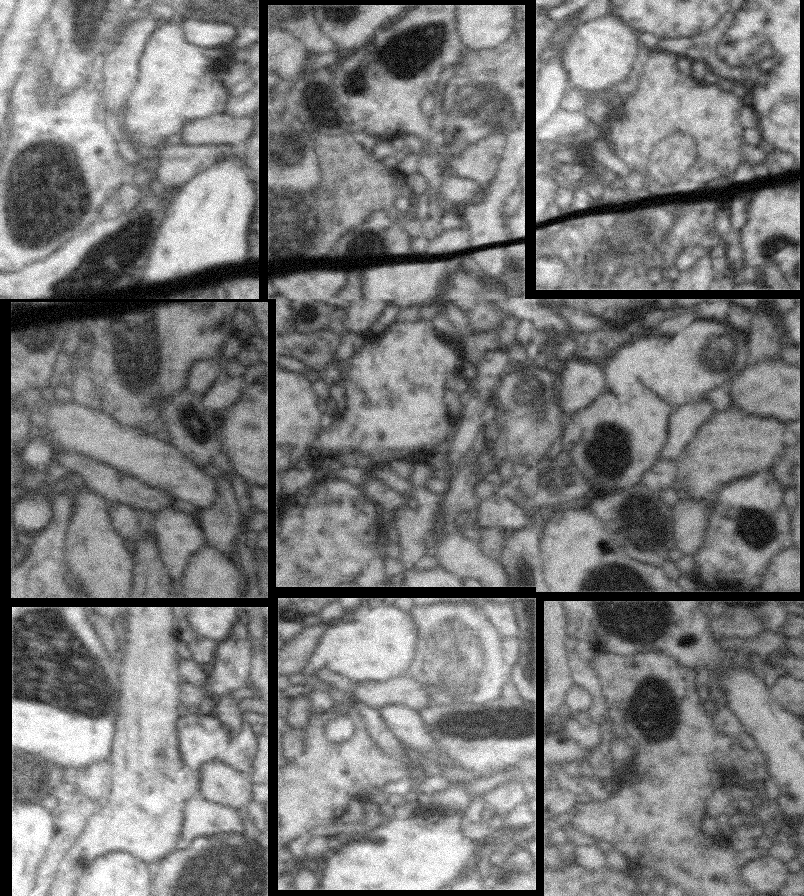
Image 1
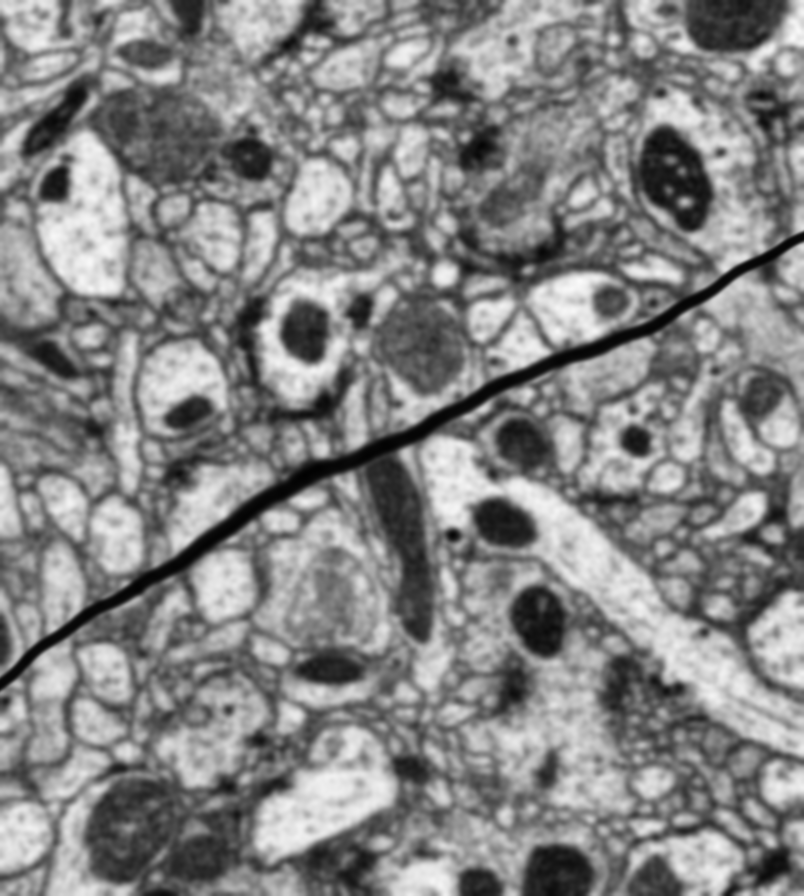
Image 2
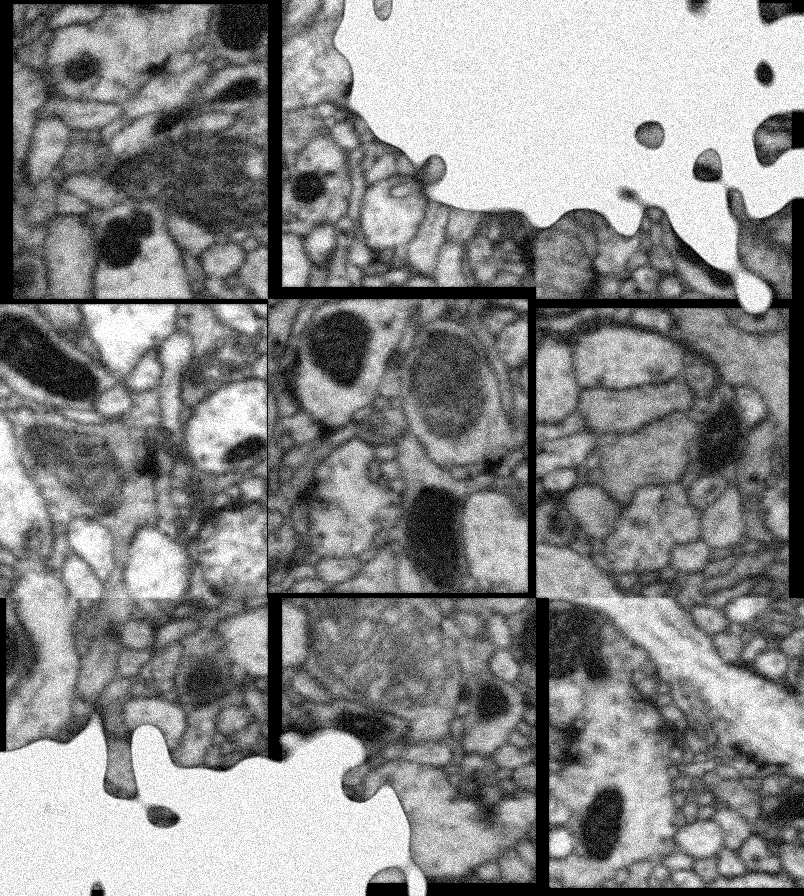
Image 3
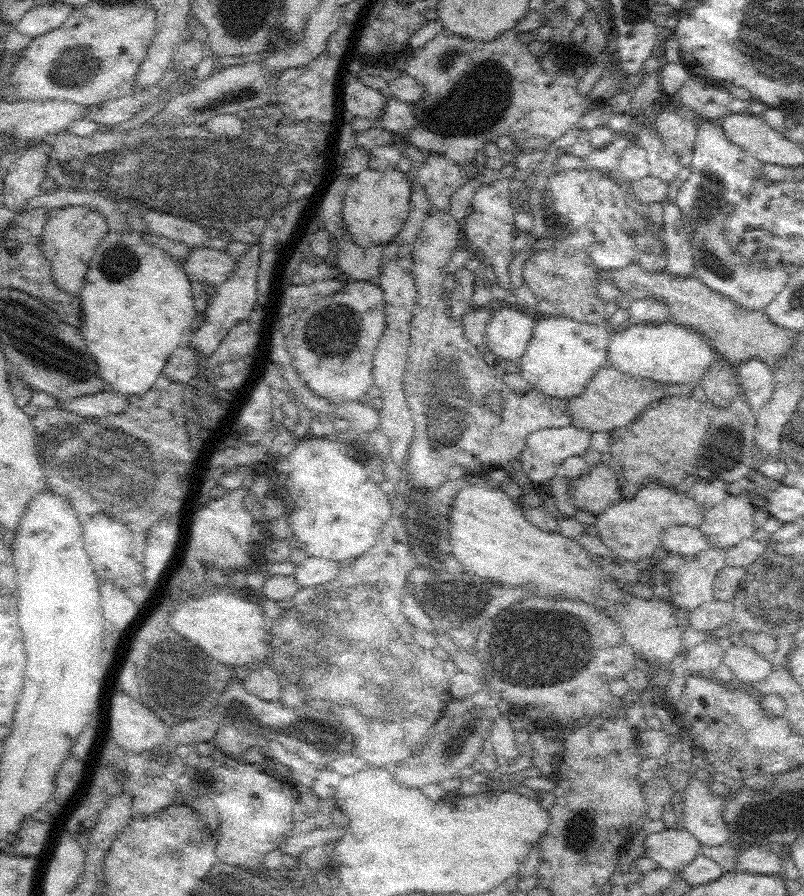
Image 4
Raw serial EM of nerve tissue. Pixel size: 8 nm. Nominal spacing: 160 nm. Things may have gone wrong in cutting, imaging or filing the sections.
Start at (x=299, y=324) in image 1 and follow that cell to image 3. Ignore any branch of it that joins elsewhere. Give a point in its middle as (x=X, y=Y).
(x=230, y=309)

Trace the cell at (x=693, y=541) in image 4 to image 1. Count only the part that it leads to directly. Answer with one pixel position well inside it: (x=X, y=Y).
(x=792, y=571)

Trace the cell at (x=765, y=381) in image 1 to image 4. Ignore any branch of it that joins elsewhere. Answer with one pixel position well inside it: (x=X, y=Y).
(x=613, y=399)

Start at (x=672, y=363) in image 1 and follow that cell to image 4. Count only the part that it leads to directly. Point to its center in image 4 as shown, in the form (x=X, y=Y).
(x=668, y=352)

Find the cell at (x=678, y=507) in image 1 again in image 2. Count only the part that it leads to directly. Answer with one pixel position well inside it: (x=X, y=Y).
(x=569, y=435)

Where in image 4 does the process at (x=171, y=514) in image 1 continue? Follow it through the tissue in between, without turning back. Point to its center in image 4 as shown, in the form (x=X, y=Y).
(x=108, y=542)

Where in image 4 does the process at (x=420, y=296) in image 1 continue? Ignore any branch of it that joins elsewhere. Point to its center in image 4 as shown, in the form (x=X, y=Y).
(x=378, y=201)

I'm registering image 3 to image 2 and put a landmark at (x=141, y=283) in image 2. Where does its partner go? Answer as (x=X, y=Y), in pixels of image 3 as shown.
(x=184, y=330)

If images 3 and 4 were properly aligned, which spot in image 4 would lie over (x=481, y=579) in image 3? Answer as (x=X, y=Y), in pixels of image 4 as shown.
(x=481, y=581)

